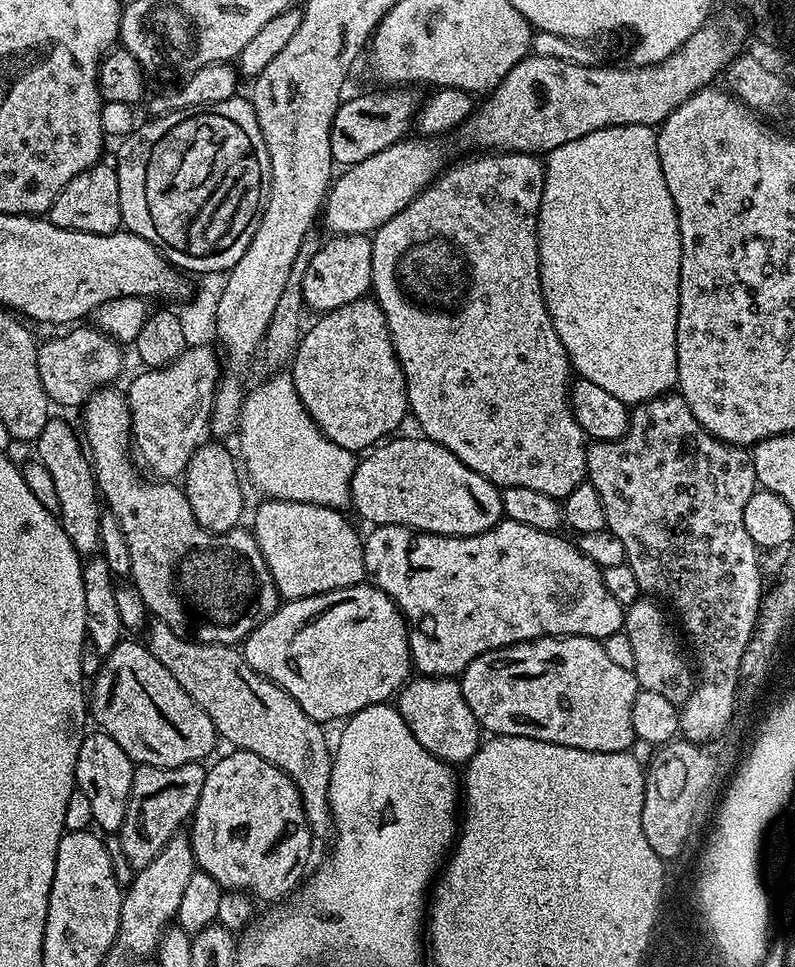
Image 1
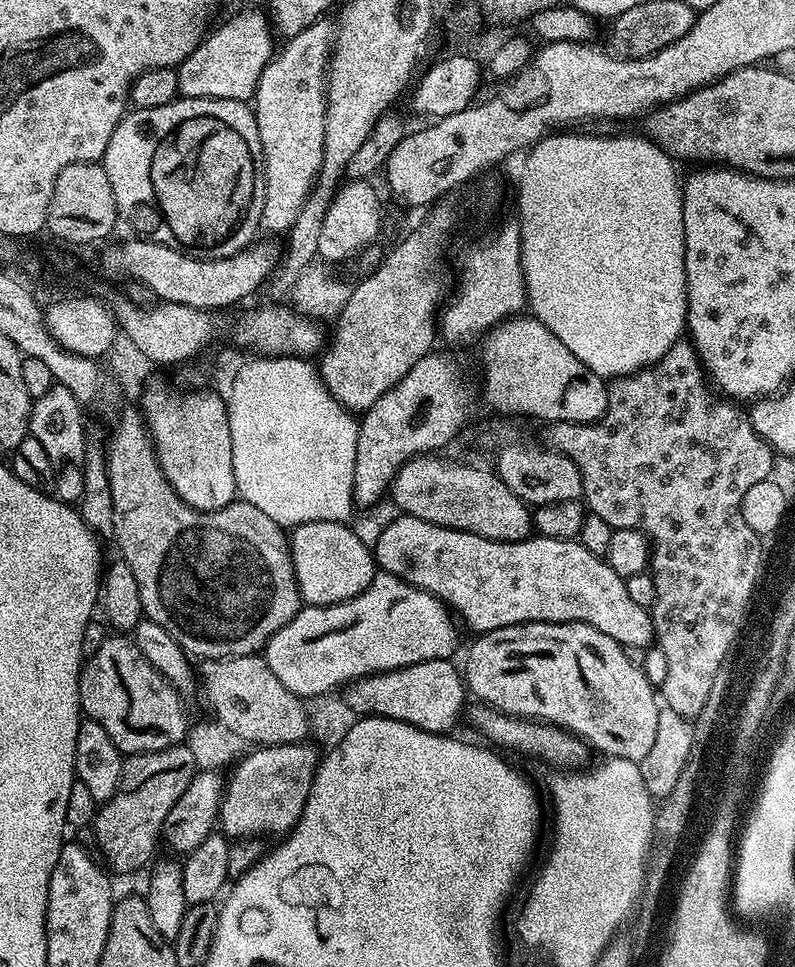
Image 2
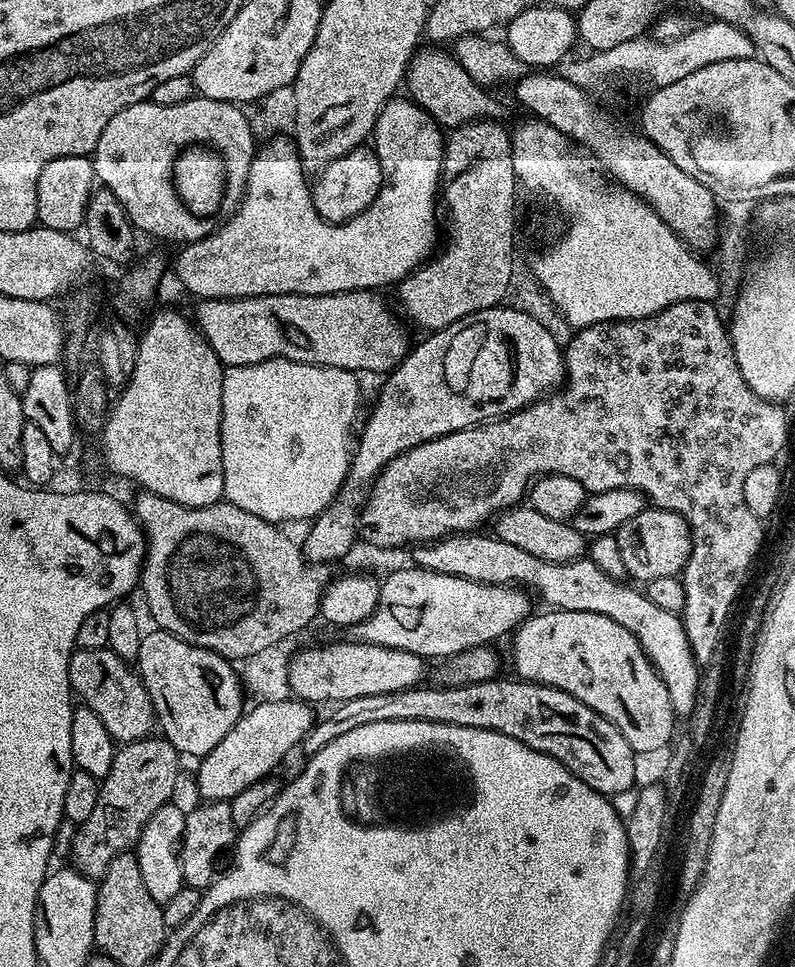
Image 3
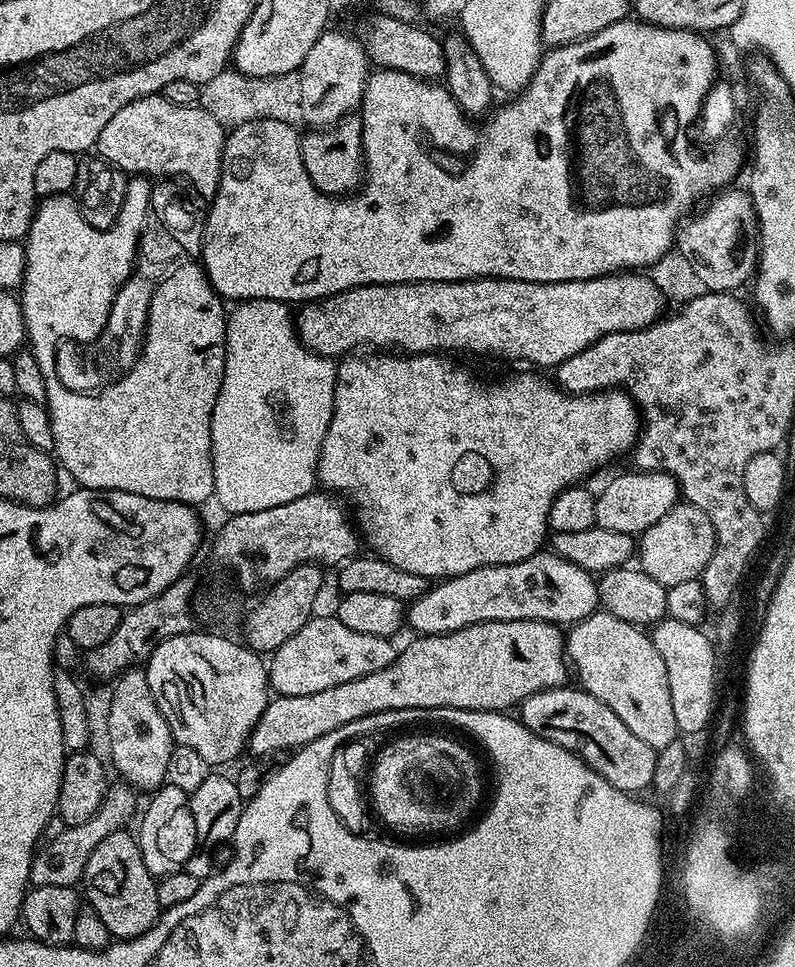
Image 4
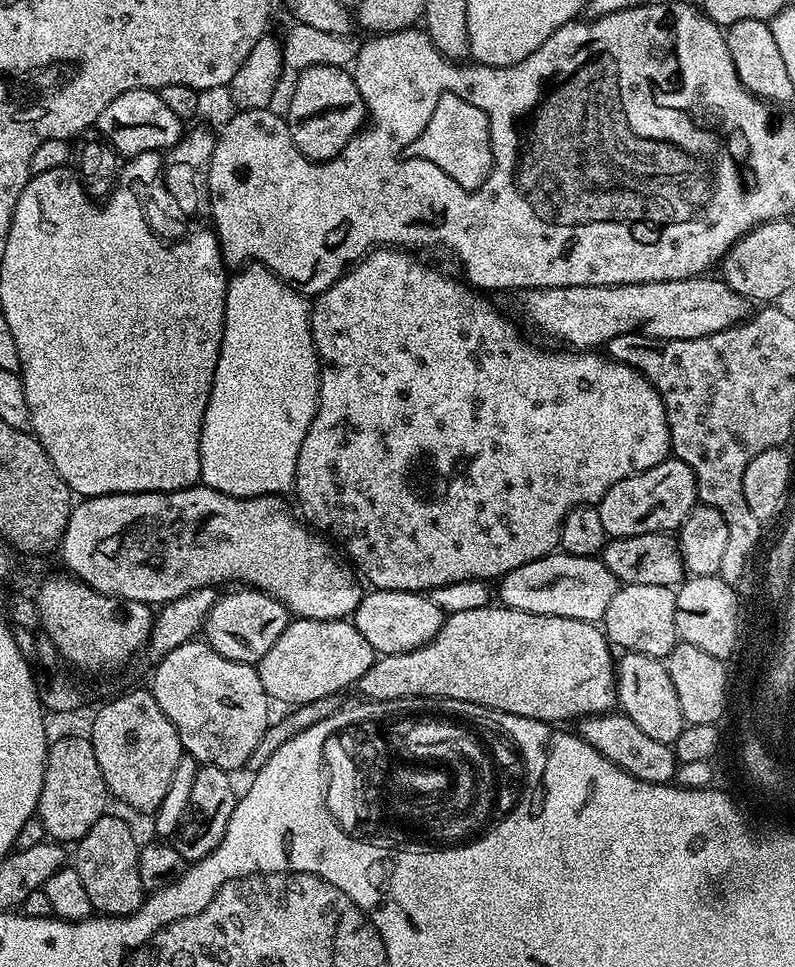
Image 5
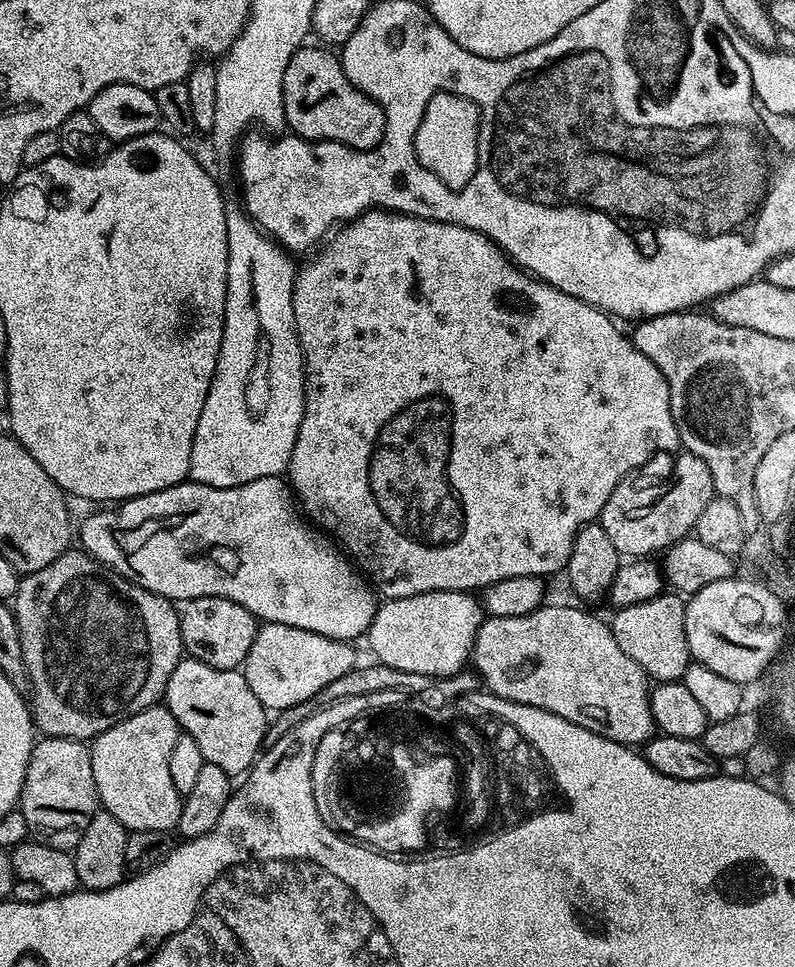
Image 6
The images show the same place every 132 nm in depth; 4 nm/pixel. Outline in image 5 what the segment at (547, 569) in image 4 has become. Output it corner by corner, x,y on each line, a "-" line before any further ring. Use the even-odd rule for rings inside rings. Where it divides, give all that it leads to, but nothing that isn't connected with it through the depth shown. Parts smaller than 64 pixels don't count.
557,550
550,553
549,556
538,558
534,562
526,562
522,566
518,566
518,570
510,570
506,575
499,577
500,592
498,588
498,600
505,608
513,608
514,610
526,610
530,614
546,614
547,616
557,616
558,618
578,618
579,620
590,620
593,622
603,621
606,614
606,606
610,606
610,598
614,598
618,587
618,581
614,578
614,574
610,574
610,570
606,570
603,559
596,556
572,556
570,553

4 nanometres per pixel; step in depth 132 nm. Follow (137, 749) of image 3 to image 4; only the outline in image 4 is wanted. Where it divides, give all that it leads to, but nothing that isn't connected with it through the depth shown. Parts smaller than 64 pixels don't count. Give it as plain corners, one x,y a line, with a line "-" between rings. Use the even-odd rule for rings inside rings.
116,782
104,793
102,806
90,819
81,824
61,827
61,832
49,842
45,843
32,857
30,866
30,881
35,887
42,886
66,886
71,888
79,885
84,879
86,861
90,854
94,854
94,846
106,838
106,834
114,834
125,827
124,824
132,816
136,808
137,793
129,785
123,782
-
45,847
45,848
44,848
-
44,848
44,849
43,849

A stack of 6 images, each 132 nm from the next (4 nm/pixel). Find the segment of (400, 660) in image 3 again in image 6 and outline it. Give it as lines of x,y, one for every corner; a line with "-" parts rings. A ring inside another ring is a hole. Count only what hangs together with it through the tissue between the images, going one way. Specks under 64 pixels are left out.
261,623
256,629
256,637
242,665
246,682
250,682
250,690
254,690
254,698
262,702
265,710
279,710
298,706
298,702
312,700
322,686
330,686
337,678
342,678
351,668
357,667
356,652
346,640
326,638
322,634
314,634
310,630
298,630
294,626

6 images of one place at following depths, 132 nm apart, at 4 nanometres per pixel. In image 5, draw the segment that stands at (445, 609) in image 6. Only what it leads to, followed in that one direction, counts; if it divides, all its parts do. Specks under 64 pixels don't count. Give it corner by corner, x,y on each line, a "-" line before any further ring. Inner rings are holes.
385,588
365,591
360,605
350,617
358,634
362,634
362,638
366,638
373,650
382,656
409,652
430,642
444,625
444,618
445,613
440,612
434,602
430,602
427,594

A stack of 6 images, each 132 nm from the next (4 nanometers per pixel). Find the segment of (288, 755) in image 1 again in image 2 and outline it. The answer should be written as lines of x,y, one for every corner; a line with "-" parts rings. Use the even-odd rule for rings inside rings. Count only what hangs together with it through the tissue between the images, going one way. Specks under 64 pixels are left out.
257,654
254,656
227,656
226,658
218,658
217,660
201,659
198,664
198,692
204,695
204,700
208,703
208,708
212,711
210,714
211,719
226,726
227,729
232,730
238,737
249,745
252,746
267,746
267,745
282,745
282,744
296,744
303,743
311,733
310,723
308,721
308,715
306,713
305,705
303,701
292,691
287,690
286,686
282,685
282,682
278,681
277,675
274,674
274,670
270,670
270,666
264,660
263,655

